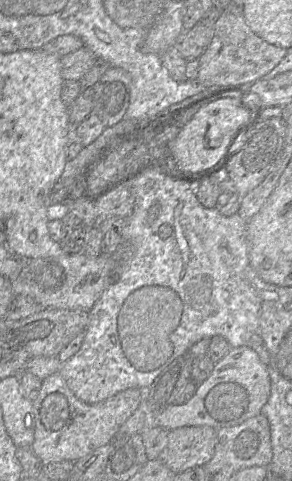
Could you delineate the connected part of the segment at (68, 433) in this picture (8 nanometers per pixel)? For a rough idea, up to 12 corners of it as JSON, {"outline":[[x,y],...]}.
{"outline":[[56,372],[32,402],[30,448],[75,462],[111,443],[142,400],[86,404]]}

